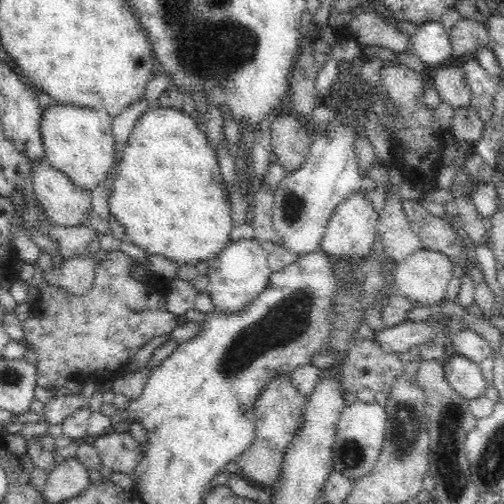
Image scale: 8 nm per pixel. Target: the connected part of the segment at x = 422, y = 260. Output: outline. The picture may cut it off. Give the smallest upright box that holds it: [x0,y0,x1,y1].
[396,248,454,305]

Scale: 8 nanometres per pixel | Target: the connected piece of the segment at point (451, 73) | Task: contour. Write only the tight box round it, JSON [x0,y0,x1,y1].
[429,63,471,109]

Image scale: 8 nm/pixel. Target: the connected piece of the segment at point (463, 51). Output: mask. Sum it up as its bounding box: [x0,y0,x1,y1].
[449,19,490,60]

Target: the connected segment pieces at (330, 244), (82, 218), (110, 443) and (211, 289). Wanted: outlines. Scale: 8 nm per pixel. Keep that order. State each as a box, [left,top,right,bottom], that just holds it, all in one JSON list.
[[321,190,378,263],[32,161,92,227],[93,432,142,476],[207,238,273,313]]

